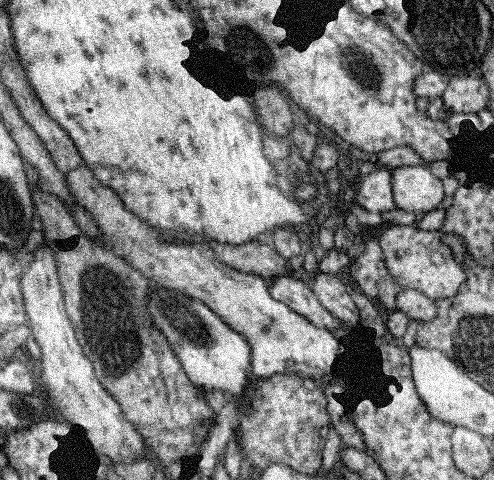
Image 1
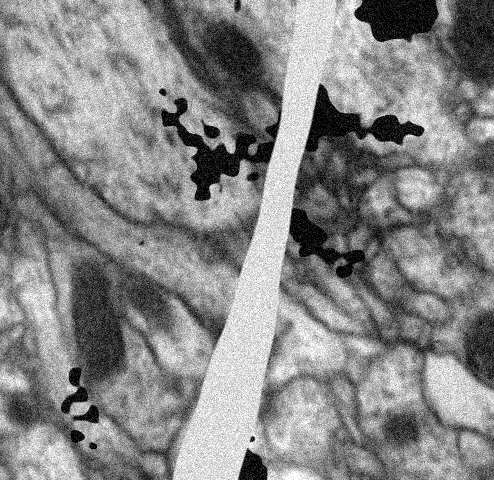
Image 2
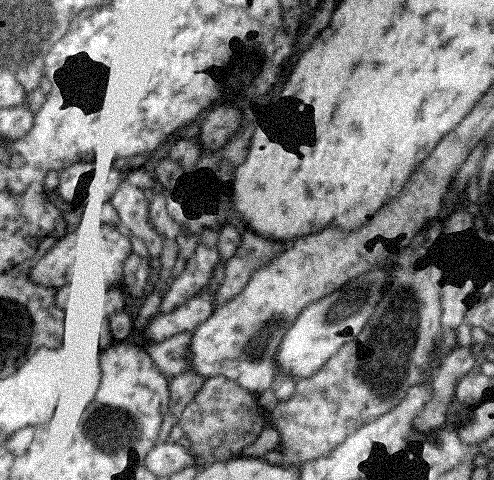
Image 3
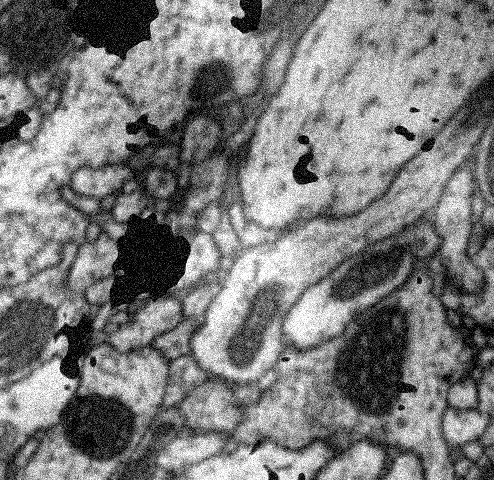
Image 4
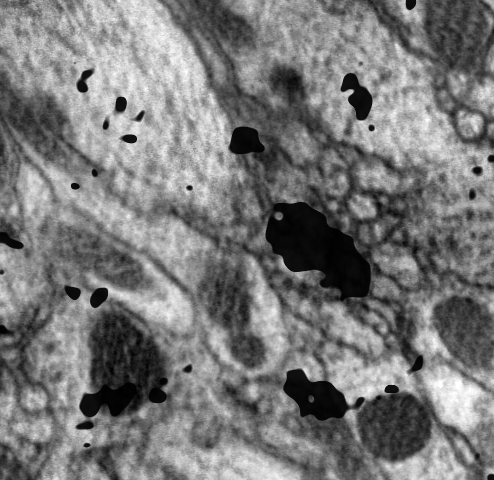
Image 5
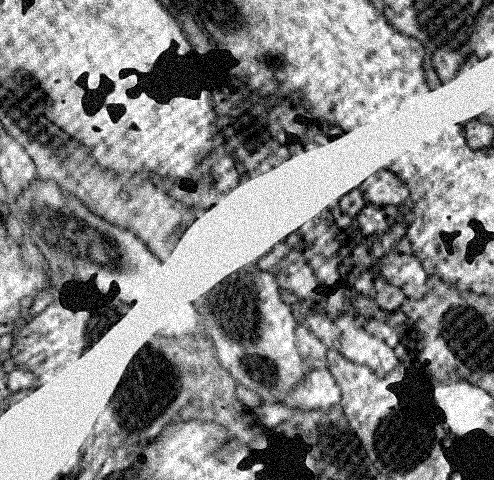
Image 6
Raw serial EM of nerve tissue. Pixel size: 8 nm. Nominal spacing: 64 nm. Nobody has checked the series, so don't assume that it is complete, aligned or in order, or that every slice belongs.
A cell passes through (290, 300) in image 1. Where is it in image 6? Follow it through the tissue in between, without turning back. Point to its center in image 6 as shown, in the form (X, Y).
(356, 346)

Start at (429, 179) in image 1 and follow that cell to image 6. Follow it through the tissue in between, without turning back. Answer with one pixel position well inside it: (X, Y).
(382, 188)

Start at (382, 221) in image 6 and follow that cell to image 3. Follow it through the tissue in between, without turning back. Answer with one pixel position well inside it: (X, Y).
(131, 205)

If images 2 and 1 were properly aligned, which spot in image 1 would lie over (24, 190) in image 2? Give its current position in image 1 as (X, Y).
(46, 195)

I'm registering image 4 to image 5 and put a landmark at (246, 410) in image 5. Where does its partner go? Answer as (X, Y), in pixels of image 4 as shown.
(247, 410)

